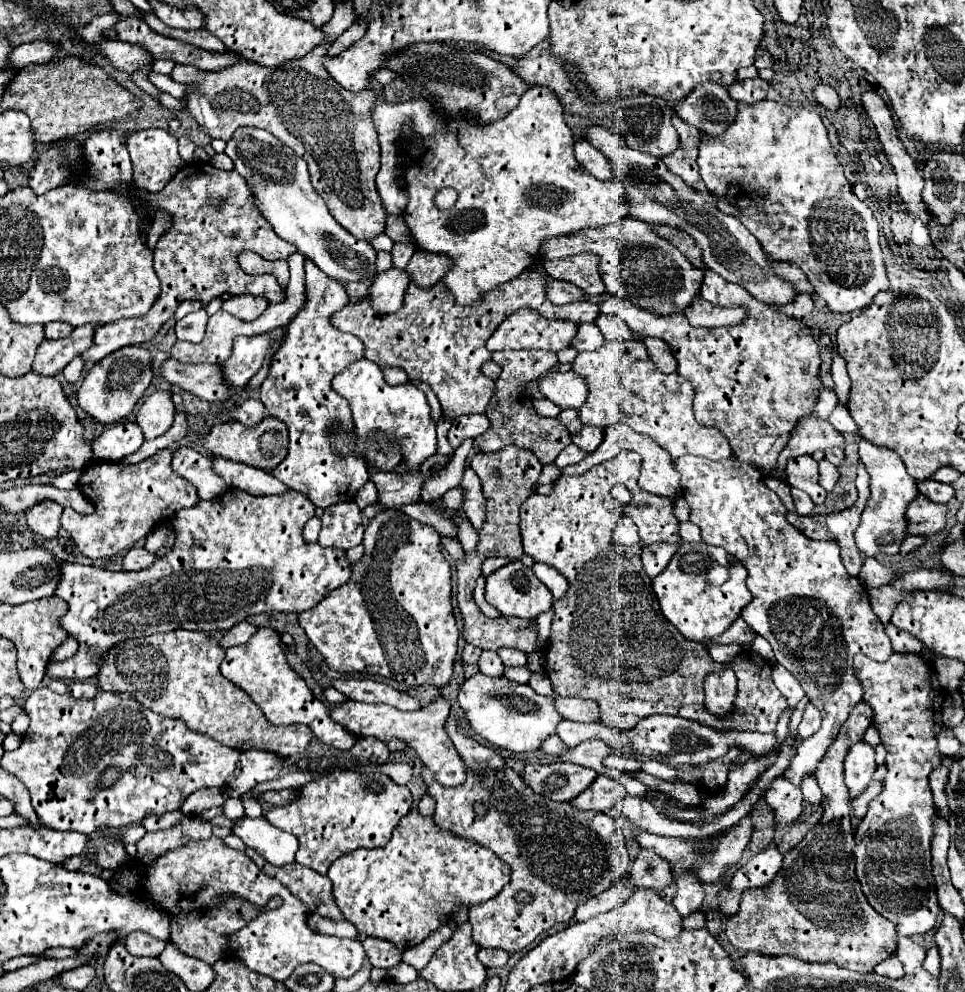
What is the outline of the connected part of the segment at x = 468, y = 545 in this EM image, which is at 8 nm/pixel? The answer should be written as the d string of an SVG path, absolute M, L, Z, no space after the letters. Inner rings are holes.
M449 516L449 518L457 524L457 530L459 530L459 542L461 542L463 550L465 550L467 554L473 552L479 540L477 532L473 530L473 526L471 526L467 520L457 520L457 518L453 518L453 516Z

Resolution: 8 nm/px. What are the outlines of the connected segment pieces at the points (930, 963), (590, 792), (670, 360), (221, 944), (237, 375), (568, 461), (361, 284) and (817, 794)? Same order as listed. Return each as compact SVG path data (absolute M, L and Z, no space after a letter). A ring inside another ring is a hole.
M929 948L927 950L927 958L925 958L925 962L923 962L923 968L931 974L931 976L939 976L939 952L937 952L937 948Z
M597 776L595 782L589 788L585 788L579 796L569 800L569 804L577 810L607 812L621 796L625 796L625 788L619 782L607 776Z
M645 338L645 346L649 348L649 354L653 356L653 362L663 370L669 372L673 368L677 368L677 360L671 352L671 346L659 338Z
M223 898L221 902L217 902L213 906L213 910L207 912L191 912L185 916L171 916L169 920L169 942L173 942L179 952L199 958L207 964L215 964L217 960L221 960L229 948L229 940L235 932L239 932L239 928L243 928L245 924L249 924L257 912L261 912L259 906L253 906L249 900L241 900L241 898Z
M273 328L265 334L259 336L247 336L247 338L237 338L233 344L233 354L231 358L221 366L223 368L223 376L227 378L227 382L235 388L245 386L263 366L265 356L269 354L269 350L283 340L285 336L285 328Z
M569 444L559 456L557 456L557 460L555 460L555 464L559 466L559 468L565 468L565 466L571 466L571 464L579 464L583 458L587 458L589 454L587 452L583 452L581 448L577 448L575 444Z
M375 276L365 278L365 280L359 280L359 282L349 282L349 284L345 286L345 290L347 290L347 294L349 294L351 302L357 302L357 298L365 296L365 294L367 294L367 290L369 290L369 286L373 284L373 280L375 280Z
M809 776L809 780L805 780L805 784L801 784L801 792L803 792L805 802L821 804L821 790L819 790L817 780L813 776Z

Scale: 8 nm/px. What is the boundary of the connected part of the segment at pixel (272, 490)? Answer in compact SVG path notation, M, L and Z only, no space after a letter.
M217 456L213 458L213 468L229 488L239 488L253 496L271 496L289 490L289 486L285 486L279 478L271 476L269 472L241 462L231 462Z

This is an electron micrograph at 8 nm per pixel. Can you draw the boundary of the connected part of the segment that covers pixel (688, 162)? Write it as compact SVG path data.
M677 116L673 118L673 124L679 132L681 138L681 146L665 156L665 166L669 168L669 172L681 176L685 180L687 186L693 186L693 182L699 180L699 166L697 166L697 154L699 154L699 144L701 144L701 134L697 132L697 128L685 124L683 120L679 120Z

